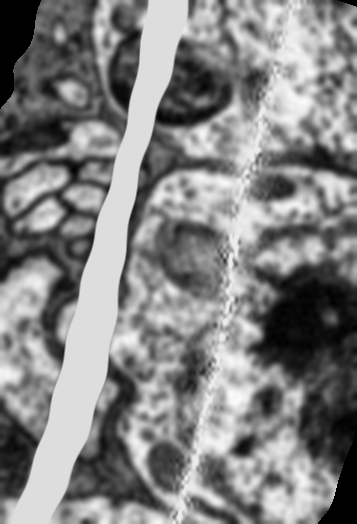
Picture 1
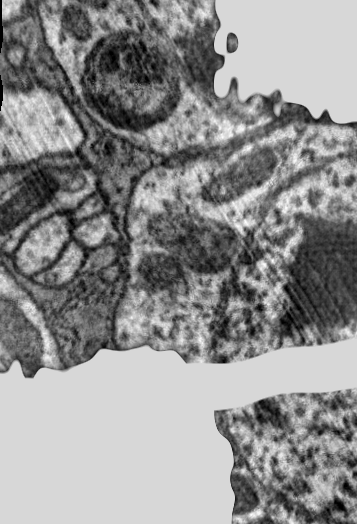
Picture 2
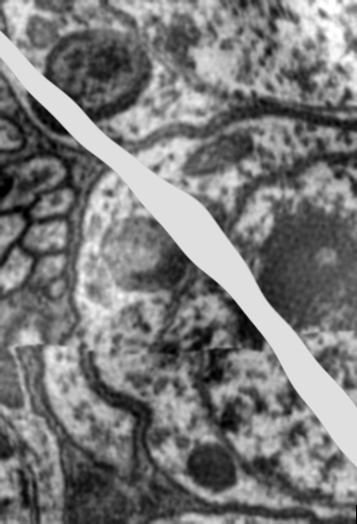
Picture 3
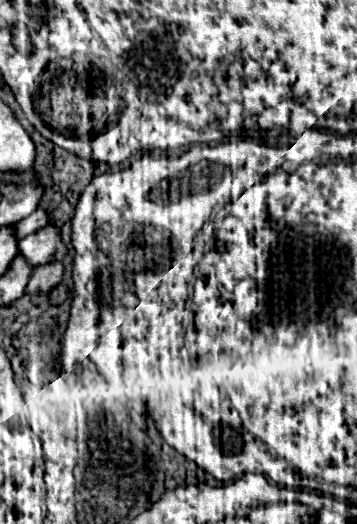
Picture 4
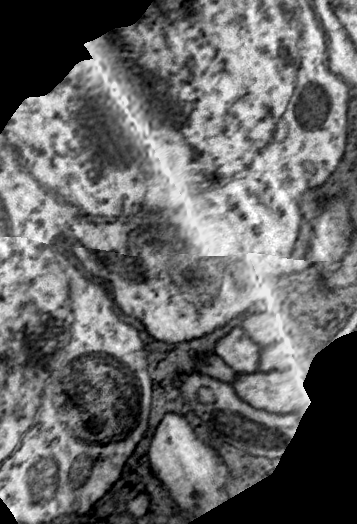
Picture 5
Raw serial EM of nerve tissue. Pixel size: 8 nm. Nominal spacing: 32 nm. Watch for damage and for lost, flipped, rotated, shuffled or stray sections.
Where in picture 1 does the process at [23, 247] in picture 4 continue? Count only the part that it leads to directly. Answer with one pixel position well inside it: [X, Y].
[81, 199]

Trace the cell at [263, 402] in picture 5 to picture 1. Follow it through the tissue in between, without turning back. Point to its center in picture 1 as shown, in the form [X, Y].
[20, 194]

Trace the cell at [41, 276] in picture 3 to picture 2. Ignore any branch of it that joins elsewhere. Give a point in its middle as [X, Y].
[99, 259]

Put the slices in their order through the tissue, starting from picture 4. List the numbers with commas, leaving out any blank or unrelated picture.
4, 2, 5, 3, 1

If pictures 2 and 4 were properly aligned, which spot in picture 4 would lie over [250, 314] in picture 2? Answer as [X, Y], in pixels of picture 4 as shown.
[222, 307]

